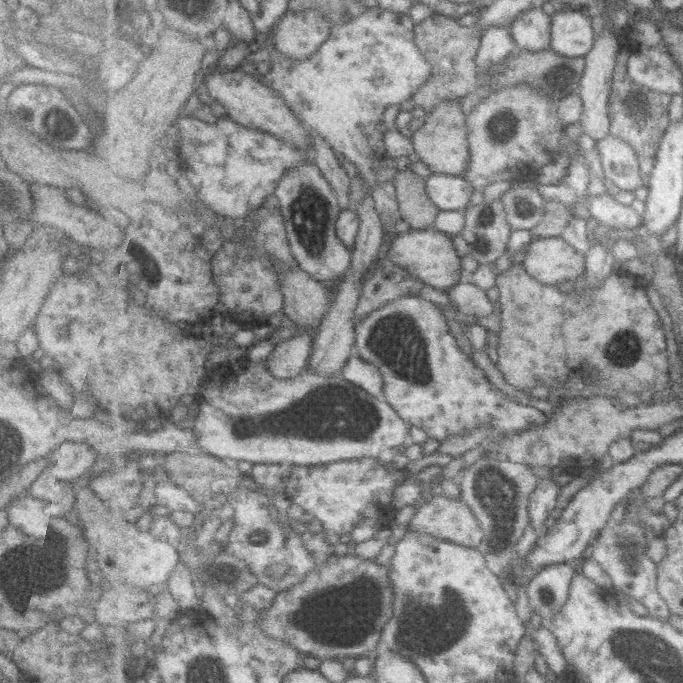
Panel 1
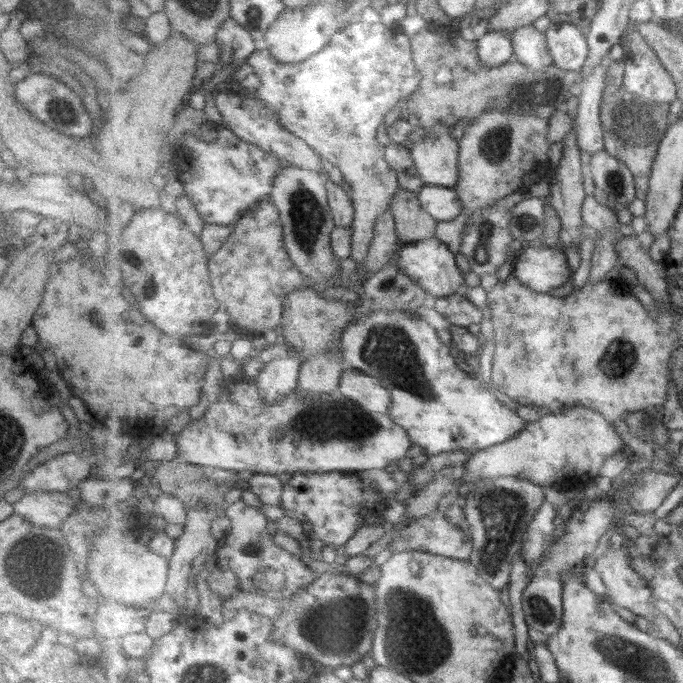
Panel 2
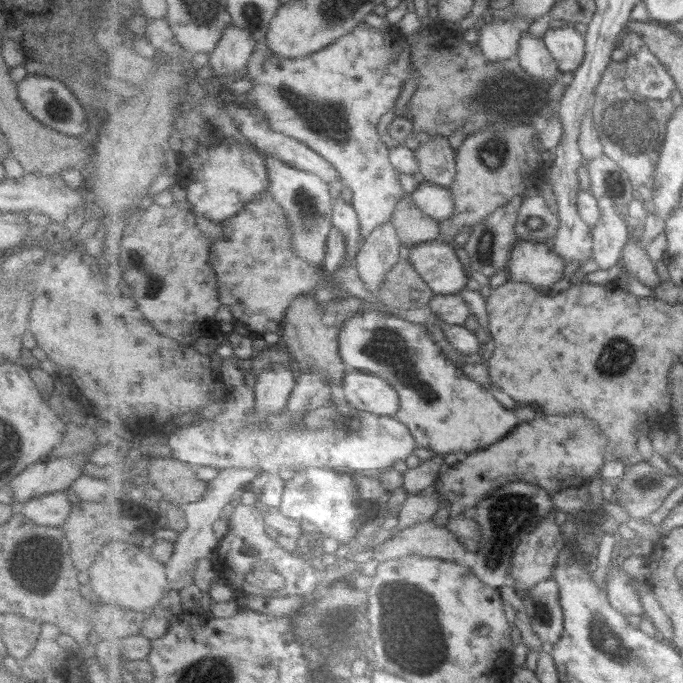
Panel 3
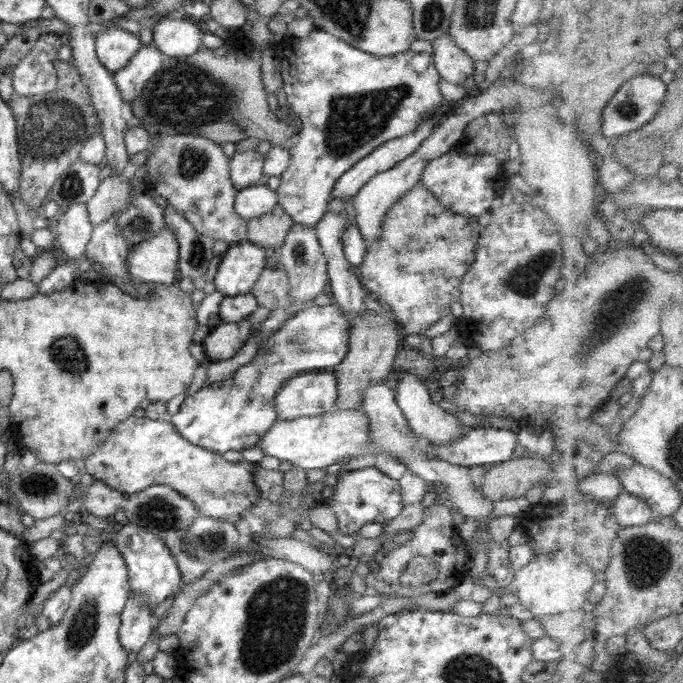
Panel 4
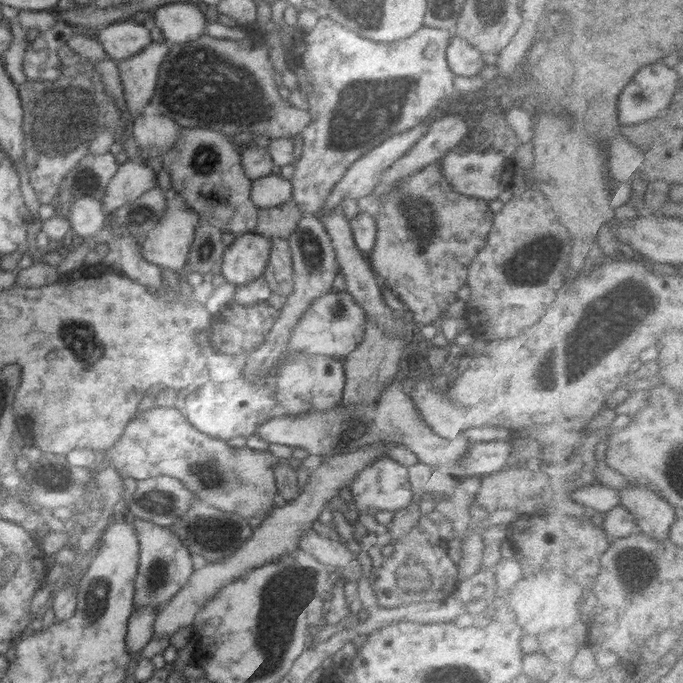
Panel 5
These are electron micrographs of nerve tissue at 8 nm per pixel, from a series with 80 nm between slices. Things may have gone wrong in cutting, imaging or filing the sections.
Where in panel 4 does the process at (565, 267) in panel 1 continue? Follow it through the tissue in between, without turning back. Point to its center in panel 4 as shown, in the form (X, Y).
(153, 261)

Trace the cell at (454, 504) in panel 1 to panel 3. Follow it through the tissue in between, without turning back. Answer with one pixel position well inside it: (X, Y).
(427, 539)

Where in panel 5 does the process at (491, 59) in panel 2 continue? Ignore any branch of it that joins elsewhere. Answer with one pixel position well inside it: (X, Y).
(179, 22)

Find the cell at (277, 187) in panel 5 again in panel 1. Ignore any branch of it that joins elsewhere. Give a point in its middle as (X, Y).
(448, 192)

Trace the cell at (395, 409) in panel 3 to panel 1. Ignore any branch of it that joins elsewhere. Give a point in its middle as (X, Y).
(359, 373)

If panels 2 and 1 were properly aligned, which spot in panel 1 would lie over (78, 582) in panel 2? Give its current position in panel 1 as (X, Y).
(82, 571)

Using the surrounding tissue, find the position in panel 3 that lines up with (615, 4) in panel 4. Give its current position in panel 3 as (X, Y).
(67, 4)

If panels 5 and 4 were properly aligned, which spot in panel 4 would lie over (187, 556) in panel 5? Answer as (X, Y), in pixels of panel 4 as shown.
(177, 568)

